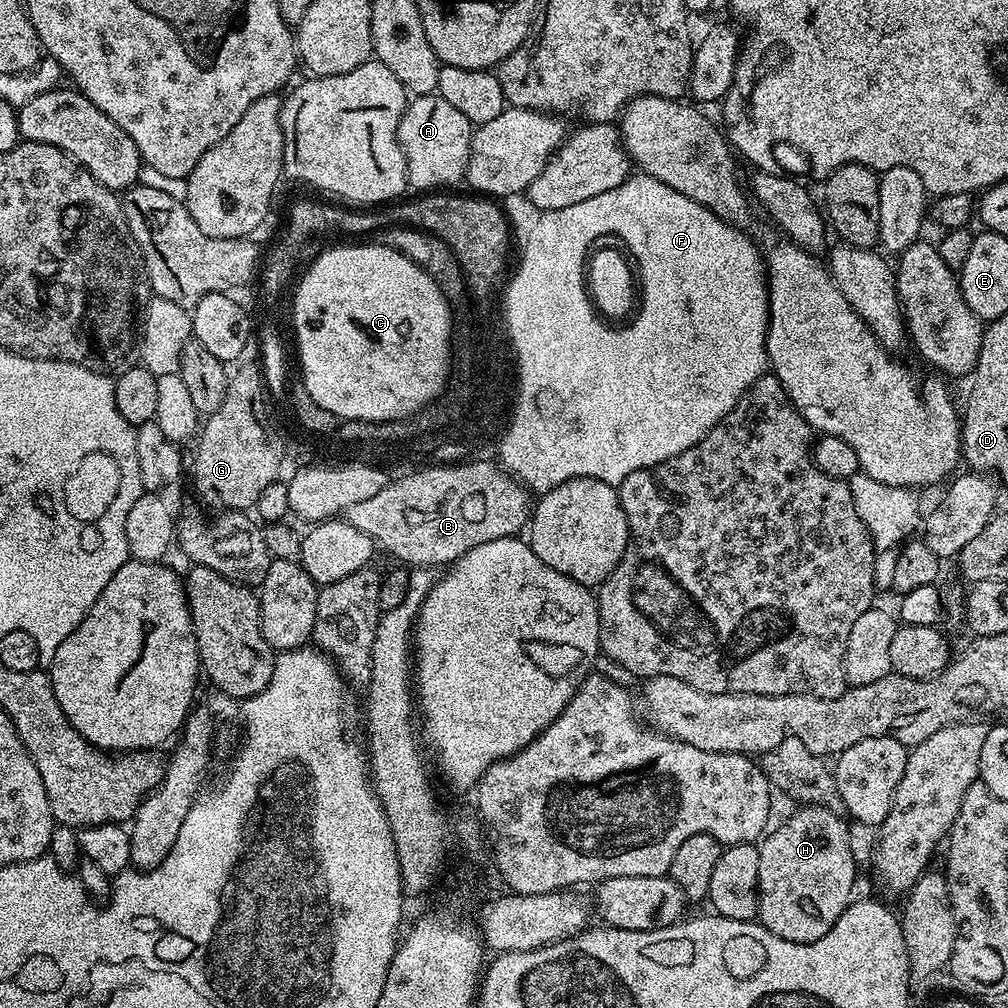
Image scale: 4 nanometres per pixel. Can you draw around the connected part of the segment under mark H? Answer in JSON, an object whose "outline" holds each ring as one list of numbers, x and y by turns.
{"outline":[[805,804,797,807,783,822,785,824,776,829,773,827,758,844,758,920,766,930,786,942,809,944,826,935,854,899,856,856,852,853,852,836,848,833,849,821,839,811,824,808,821,804]]}

